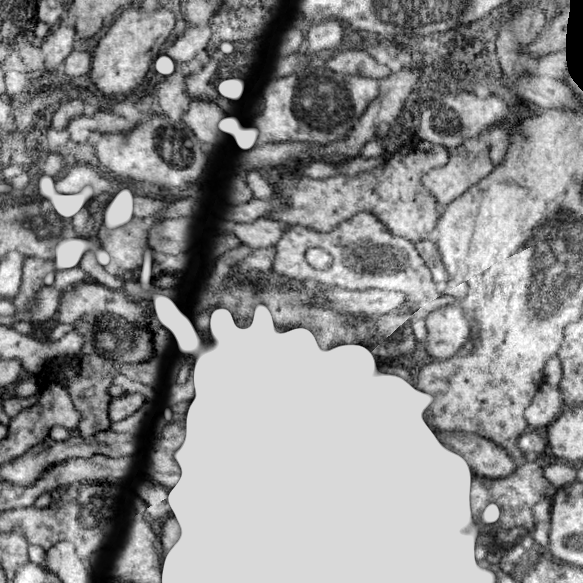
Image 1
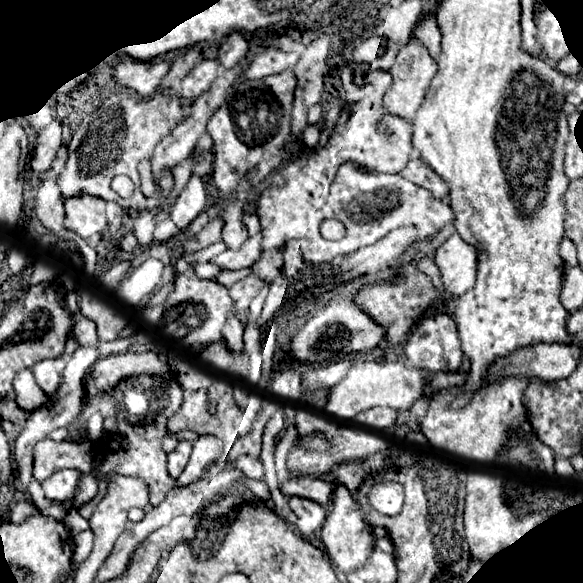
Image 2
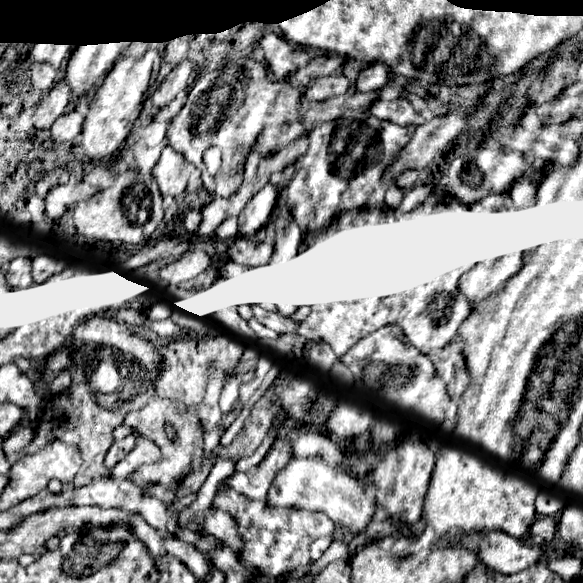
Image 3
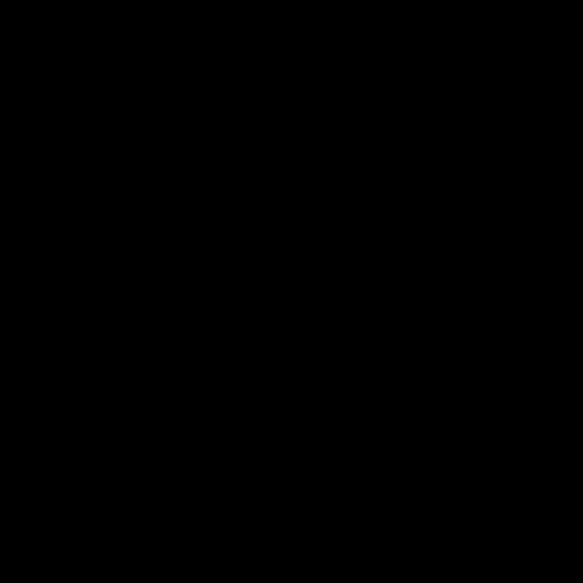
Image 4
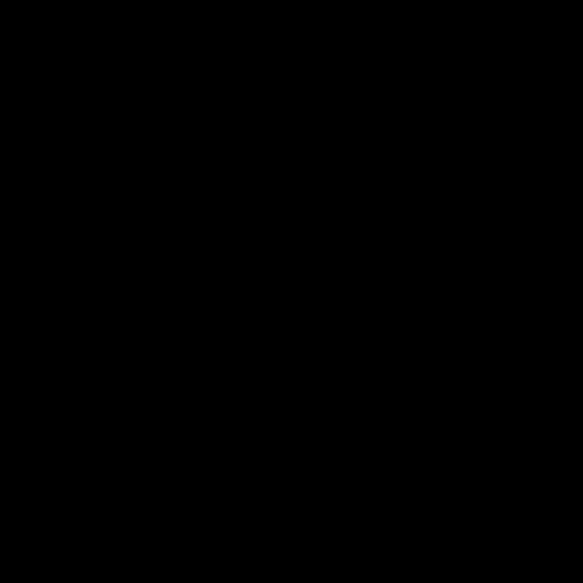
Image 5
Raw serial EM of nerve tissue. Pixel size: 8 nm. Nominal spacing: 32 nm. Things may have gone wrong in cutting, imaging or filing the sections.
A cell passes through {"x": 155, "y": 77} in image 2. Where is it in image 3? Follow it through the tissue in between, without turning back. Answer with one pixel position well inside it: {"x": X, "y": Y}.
{"x": 284, "y": 58}

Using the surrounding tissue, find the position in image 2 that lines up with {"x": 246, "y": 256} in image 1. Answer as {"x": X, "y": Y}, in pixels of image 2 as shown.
{"x": 269, "y": 291}

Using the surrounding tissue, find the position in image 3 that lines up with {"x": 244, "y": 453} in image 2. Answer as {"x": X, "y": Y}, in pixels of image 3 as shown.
{"x": 153, "y": 497}

